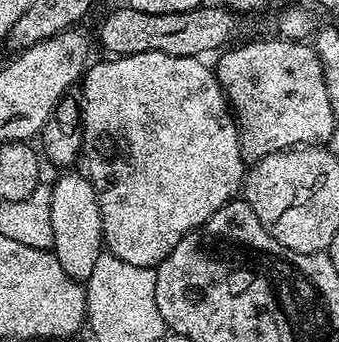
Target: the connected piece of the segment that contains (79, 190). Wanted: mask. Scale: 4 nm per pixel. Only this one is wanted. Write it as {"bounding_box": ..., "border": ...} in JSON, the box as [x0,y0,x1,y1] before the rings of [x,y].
{"bounding_box":[51,172,103,282],"border":[[[69,172],[52,183],[51,225],[53,244],[51,247],[55,257],[74,280],[85,282],[93,272],[97,259],[102,256],[103,223],[101,222],[100,204],[97,202],[96,190],[91,181],[82,173]]]}

